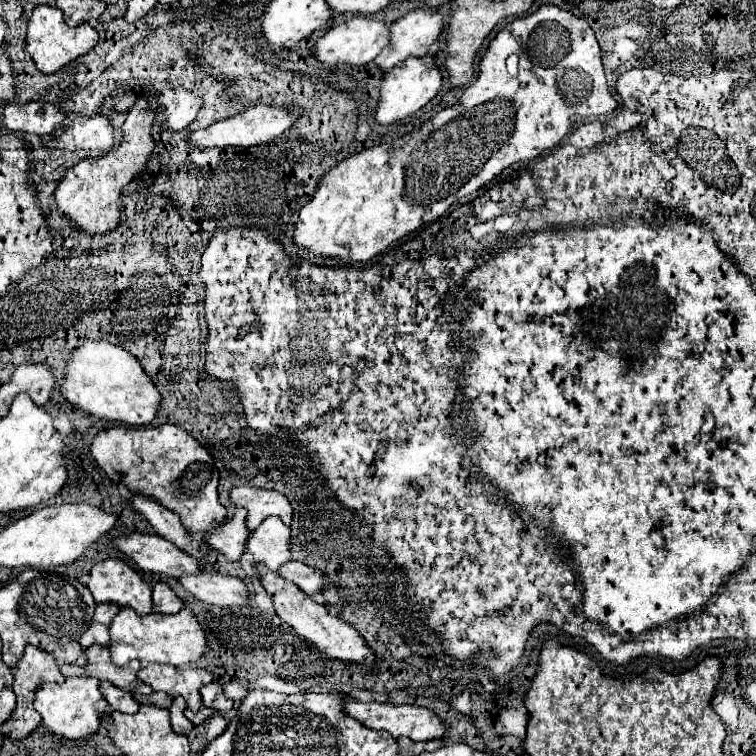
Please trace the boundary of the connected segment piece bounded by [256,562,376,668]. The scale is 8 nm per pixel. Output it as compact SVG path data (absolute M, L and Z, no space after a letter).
M260 562L256 564L256 570L260 574L260 584L264 586L264 590L268 592L268 596L274 602L276 614L284 622L288 622L298 632L300 638L308 638L310 642L314 642L328 658L338 658L338 660L348 660L348 662L364 662L364 664L370 664L372 668L376 668L372 650L368 648L364 638L350 624L330 616L328 610L322 604L314 602L310 596L300 592L300 588L296 588L296 584L280 578L278 572L272 572L272 570L264 568L264 564L260 564Z

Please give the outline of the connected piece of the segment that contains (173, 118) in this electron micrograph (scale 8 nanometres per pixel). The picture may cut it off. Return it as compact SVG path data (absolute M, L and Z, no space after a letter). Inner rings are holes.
M164 90L160 96L160 106L164 108L162 130L182 130L194 122L202 108L202 100L192 92Z

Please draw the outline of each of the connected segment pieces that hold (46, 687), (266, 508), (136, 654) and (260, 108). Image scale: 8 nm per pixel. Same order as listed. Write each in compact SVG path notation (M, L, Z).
M74 676L66 678L62 684L56 684L56 682L40 684L40 688L36 688L34 708L40 712L42 724L50 732L60 734L70 740L84 738L96 732L100 726L100 716L110 712L110 706L98 688L98 680L96 678L74 678Z
M242 486L230 492L230 500L234 506L248 510L246 526L250 530L256 530L268 516L278 516L280 520L284 520L284 524L292 522L292 506L288 498L276 490Z
M122 608L120 614L110 624L110 652L112 662L118 666L128 664L130 660L140 662L158 662L170 666L184 666L198 660L208 650L208 640L202 624L196 616L182 608L178 614L136 614L132 608Z
M254 104L252 108L246 108L240 114L222 118L220 122L204 128L204 130L196 130L190 134L190 142L198 148L226 148L226 146L256 146L260 142L268 142L276 136L280 136L282 132L286 132L292 124L296 124L296 114L288 112L288 108L280 108L280 106L268 106L268 104Z

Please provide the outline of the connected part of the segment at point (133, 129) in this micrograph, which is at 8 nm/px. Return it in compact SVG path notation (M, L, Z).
M134 104L128 110L128 118L122 126L124 136L120 146L112 148L108 154L100 158L86 158L78 162L74 168L66 172L66 176L60 180L58 188L54 190L54 198L58 202L58 208L70 218L70 222L90 234L104 234L120 224L120 196L124 186L146 168L146 162L156 148L156 142L152 138L152 124L154 124L156 112L150 110L146 104Z

